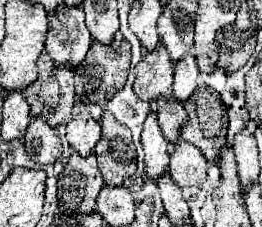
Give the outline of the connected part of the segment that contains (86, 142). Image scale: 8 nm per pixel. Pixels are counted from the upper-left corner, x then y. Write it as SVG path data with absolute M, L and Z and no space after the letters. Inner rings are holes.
M86 110L66 126L66 140L80 156L94 154L94 146L100 142L100 138L100 122L96 122Z

